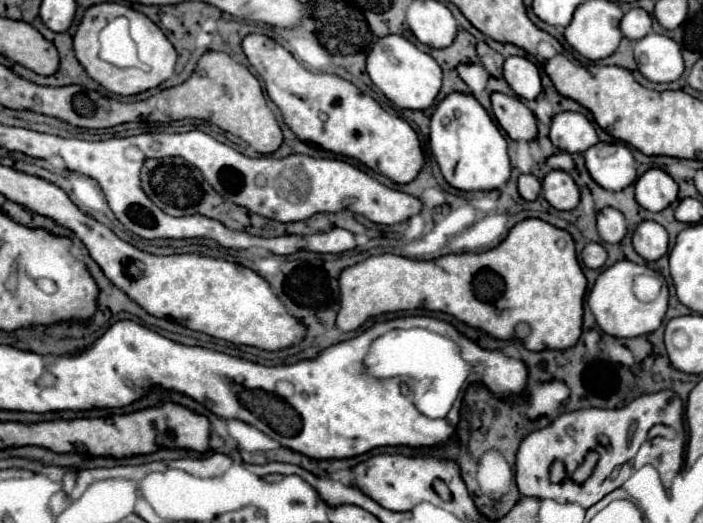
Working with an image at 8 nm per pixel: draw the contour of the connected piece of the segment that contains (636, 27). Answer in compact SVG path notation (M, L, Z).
M632 8L630 12L624 14L620 28L626 38L630 40L640 40L652 30L652 18L644 8Z

